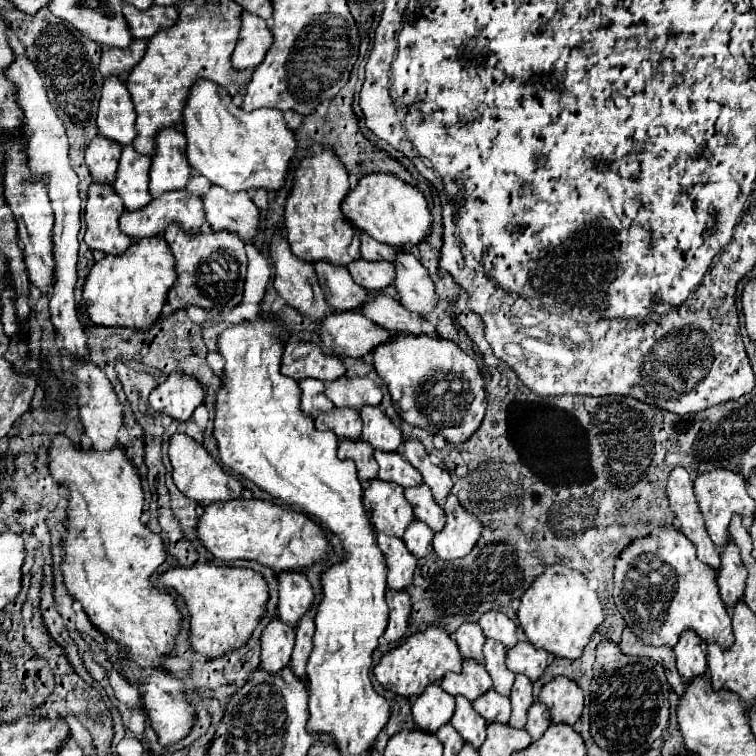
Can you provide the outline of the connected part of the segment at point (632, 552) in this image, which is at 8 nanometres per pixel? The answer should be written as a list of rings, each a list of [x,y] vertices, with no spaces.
[[[659,525],[649,535],[633,539],[615,559],[613,581],[615,581],[615,589],[613,589],[615,605],[621,611],[625,623],[643,643],[655,645],[655,647],[659,645],[673,647],[683,629],[695,629],[695,633],[699,633],[701,639],[705,639],[707,643],[711,641],[719,641],[719,645],[733,643],[731,617],[723,601],[719,599],[719,591],[715,583],[715,569],[697,559],[695,545],[679,529],[671,525]]]

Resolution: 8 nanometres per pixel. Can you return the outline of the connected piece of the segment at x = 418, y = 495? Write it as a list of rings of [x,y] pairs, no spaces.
[[[427,483],[415,485],[415,487],[407,487],[405,489],[405,499],[413,505],[415,517],[423,523],[427,523],[433,531],[441,531],[443,523],[445,523],[445,511],[443,507],[433,499],[431,489],[427,487]]]

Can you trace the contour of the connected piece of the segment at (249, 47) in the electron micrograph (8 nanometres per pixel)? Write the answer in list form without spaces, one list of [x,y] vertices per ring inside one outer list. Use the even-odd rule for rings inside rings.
[[[243,11],[243,27],[239,33],[237,47],[233,51],[233,67],[237,71],[255,69],[273,43],[273,35],[263,19]]]

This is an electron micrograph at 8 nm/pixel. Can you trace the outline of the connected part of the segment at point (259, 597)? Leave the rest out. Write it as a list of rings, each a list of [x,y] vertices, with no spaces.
[[[209,563],[191,567],[171,567],[163,575],[159,575],[159,583],[163,587],[173,587],[183,597],[191,615],[191,649],[209,659],[245,645],[259,619],[263,617],[265,603],[269,599],[263,575],[249,567],[223,567]]]

